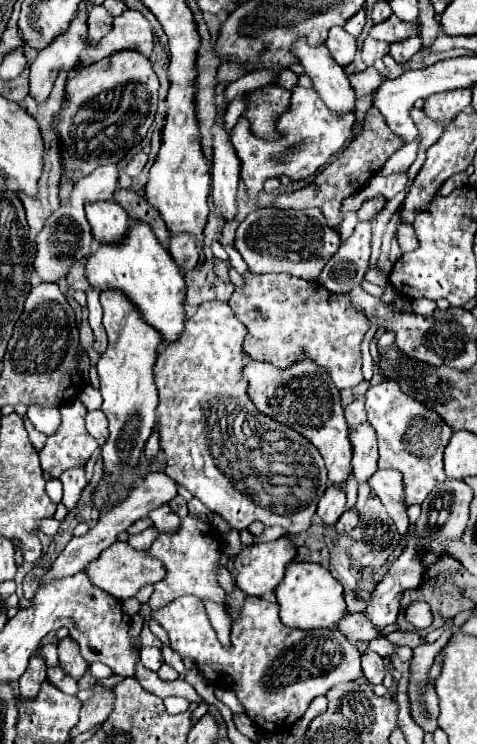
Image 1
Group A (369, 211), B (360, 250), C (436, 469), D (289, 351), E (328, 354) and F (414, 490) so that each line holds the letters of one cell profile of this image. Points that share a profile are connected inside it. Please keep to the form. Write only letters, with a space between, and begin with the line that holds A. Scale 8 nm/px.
A
B
C F
D E

